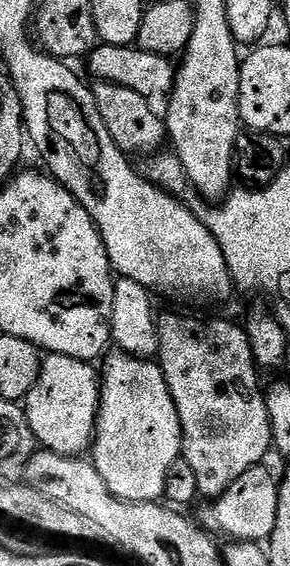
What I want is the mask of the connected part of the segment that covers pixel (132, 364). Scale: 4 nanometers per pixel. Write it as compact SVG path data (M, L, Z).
M115 354L103 360L100 411L90 459L102 473L110 493L126 501L154 503L164 499L166 473L170 473L170 465L181 458L184 449L178 409L159 362L138 355Z

